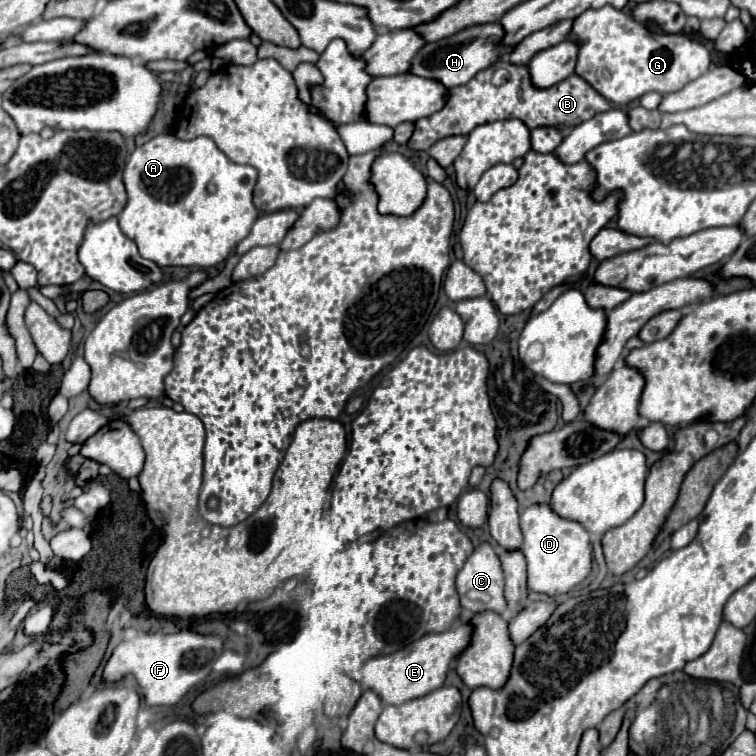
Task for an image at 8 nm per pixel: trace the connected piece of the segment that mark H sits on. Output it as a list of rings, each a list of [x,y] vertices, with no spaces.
[[[485,23],[485,25],[467,27],[447,39],[423,45],[423,49],[419,49],[419,53],[415,53],[409,73],[417,75],[417,77],[425,77],[425,79],[435,79],[441,85],[447,85],[447,89],[457,87],[457,85],[465,85],[479,71],[483,71],[493,61],[501,59],[505,53],[511,51],[509,47],[501,45],[501,37],[503,37],[503,29],[499,23]]]

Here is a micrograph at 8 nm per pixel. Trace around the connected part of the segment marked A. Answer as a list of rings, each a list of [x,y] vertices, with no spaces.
[[[161,133],[149,139],[131,153],[123,171],[123,181],[129,199],[119,213],[119,227],[137,243],[139,253],[145,259],[151,259],[161,267],[213,267],[223,263],[237,243],[249,235],[259,217],[251,201],[257,171],[249,165],[229,161],[209,137],[183,141],[171,133]]]

